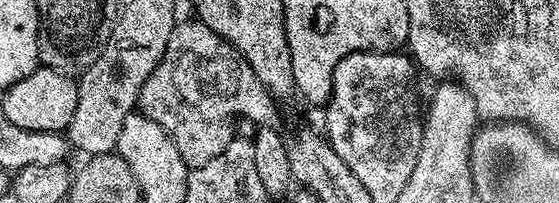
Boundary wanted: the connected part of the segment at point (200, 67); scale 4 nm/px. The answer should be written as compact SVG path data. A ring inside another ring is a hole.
M181 19L177 23L176 28L170 34L170 38L166 42L164 57L158 62L156 69L146 78L146 82L140 90L140 98L138 101L139 111L145 116L150 117L154 122L158 122L158 126L162 126L162 130L166 130L166 134L174 142L174 146L178 146L178 154L182 154L182 162L187 168L194 169L205 166L206 162L210 162L212 158L218 156L225 150L228 143L233 140L234 128L232 131L232 123L235 122L236 116L245 116L245 121L251 122L253 125L275 125L277 101L273 100L271 94L266 90L266 86L262 86L262 82L258 82L258 74L254 74L254 70L250 70L248 63L242 58L242 54L238 50L234 50L234 46L230 46L230 42L226 42L218 34L214 34L214 30L210 30L206 25L200 23L199 19L192 20Z

